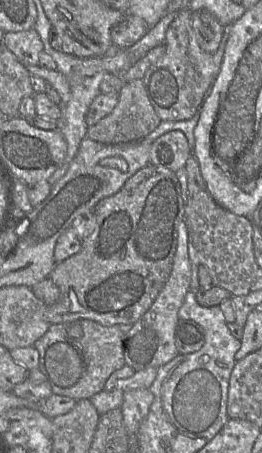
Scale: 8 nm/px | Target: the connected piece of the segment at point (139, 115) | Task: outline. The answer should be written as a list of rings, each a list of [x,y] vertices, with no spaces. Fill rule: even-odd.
[[[135,79],[123,84],[115,108],[96,124],[88,127],[87,137],[103,144],[140,142],[160,123],[161,119],[148,98],[143,80]]]

